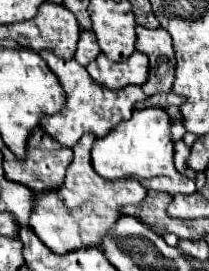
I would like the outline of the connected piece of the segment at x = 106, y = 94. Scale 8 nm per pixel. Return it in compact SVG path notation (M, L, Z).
M40 51L40 57L56 73L56 77L60 79L64 93L66 93L66 107L62 111L58 111L56 115L44 115L44 119L40 119L40 127L46 135L56 139L64 147L76 145L84 133L94 133L96 137L108 135L112 131L112 127L116 127L120 121L130 119L132 109L138 101L146 99L144 91L136 85L128 85L128 87L118 89L118 91L112 91L112 89L98 85L88 75L88 71L80 63L76 63L74 59L64 61L64 59L52 55L52 51Z

